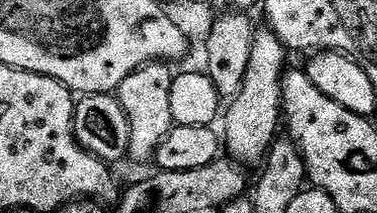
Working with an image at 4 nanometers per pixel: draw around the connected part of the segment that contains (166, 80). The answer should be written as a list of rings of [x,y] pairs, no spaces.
[[[154,63],[136,69],[115,90],[115,96],[127,111],[131,119],[131,147],[129,157],[137,161],[150,161],[156,158],[158,149],[165,141],[165,136],[175,128],[171,115],[171,95],[173,94],[174,70],[168,64]]]

